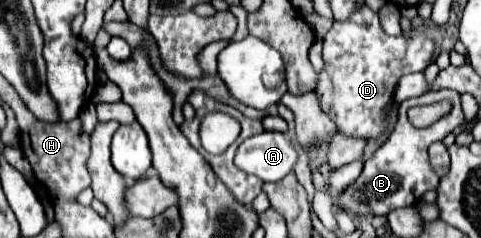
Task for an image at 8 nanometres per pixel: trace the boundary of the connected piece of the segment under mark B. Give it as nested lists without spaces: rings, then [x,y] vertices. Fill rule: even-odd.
[[[437,90],[437,92],[427,92],[419,98],[411,98],[399,104],[399,114],[397,114],[397,122],[393,132],[389,134],[389,138],[385,140],[385,144],[373,154],[371,160],[365,162],[365,168],[361,172],[361,176],[357,178],[357,182],[343,194],[339,194],[335,198],[335,204],[349,208],[353,214],[359,216],[385,216],[395,208],[405,208],[405,206],[413,206],[417,204],[423,194],[427,190],[435,190],[441,182],[439,174],[433,170],[429,156],[427,156],[427,148],[437,142],[443,140],[449,132],[453,132],[461,122],[465,120],[463,110],[461,110],[461,100],[459,94],[453,90]],[[439,100],[451,100],[453,102],[453,110],[449,112],[449,116],[437,120],[435,124],[431,124],[429,128],[415,128],[409,118],[407,118],[407,110],[413,106],[425,106],[425,104],[433,104]]]

